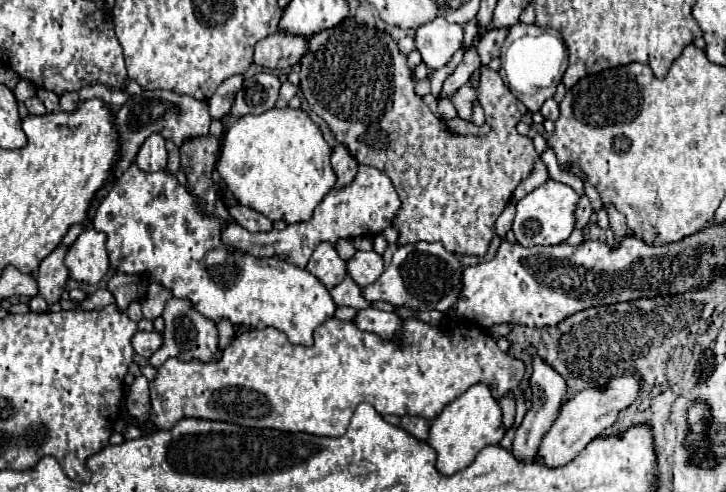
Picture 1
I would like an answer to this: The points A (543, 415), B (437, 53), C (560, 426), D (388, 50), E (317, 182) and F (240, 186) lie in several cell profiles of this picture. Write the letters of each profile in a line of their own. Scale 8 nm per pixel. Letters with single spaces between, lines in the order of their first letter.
A
B
C
D
E F

